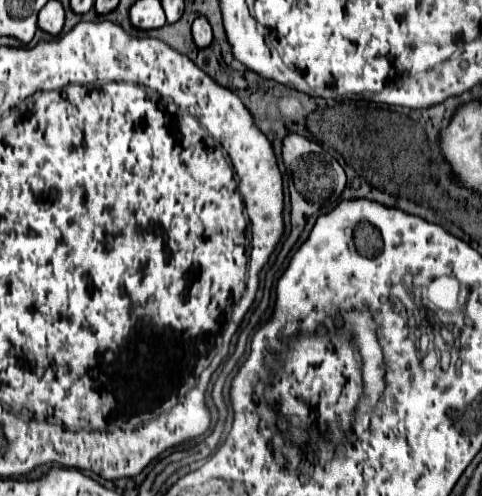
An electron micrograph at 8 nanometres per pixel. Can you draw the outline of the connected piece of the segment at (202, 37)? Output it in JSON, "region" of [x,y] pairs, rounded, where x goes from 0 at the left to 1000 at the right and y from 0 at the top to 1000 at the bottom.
{"region":[[[411,34],[398,50],[398,75],[411,95],[432,95],[440,83],[440,54],[427,34]]]}

